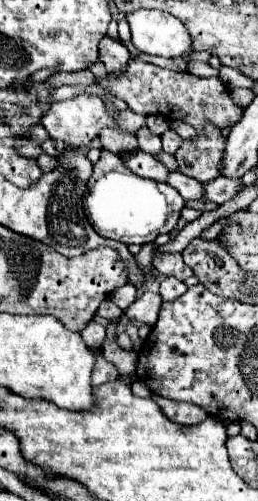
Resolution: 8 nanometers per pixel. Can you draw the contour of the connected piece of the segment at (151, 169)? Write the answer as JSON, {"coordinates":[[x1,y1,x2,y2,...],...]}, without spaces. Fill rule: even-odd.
{"coordinates":[[139,151,135,153,135,157,121,157,125,161,125,165,135,173,135,175,141,175,141,177,147,177,147,179,155,179,155,181,167,181,169,177,169,169,155,161,153,155,145,153,145,151]]}

